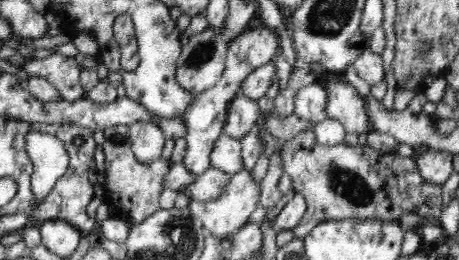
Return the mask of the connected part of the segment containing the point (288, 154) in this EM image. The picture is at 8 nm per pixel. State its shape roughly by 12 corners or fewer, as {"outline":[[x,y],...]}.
{"outline":[[284,139],[282,168],[320,222],[440,219],[442,185],[414,157]]}

